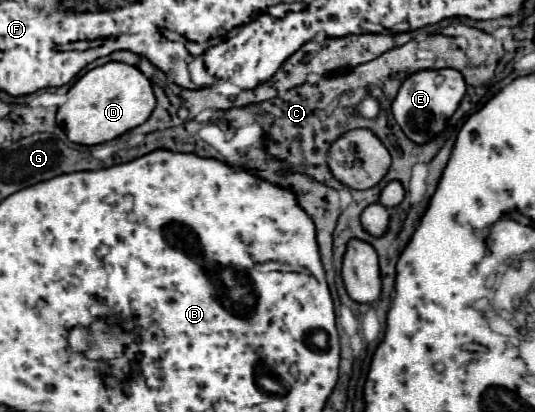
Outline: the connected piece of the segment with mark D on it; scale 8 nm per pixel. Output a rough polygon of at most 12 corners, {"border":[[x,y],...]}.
{"border":[[124,62],[88,70],[58,108],[74,144],[114,140],[156,106]]}

